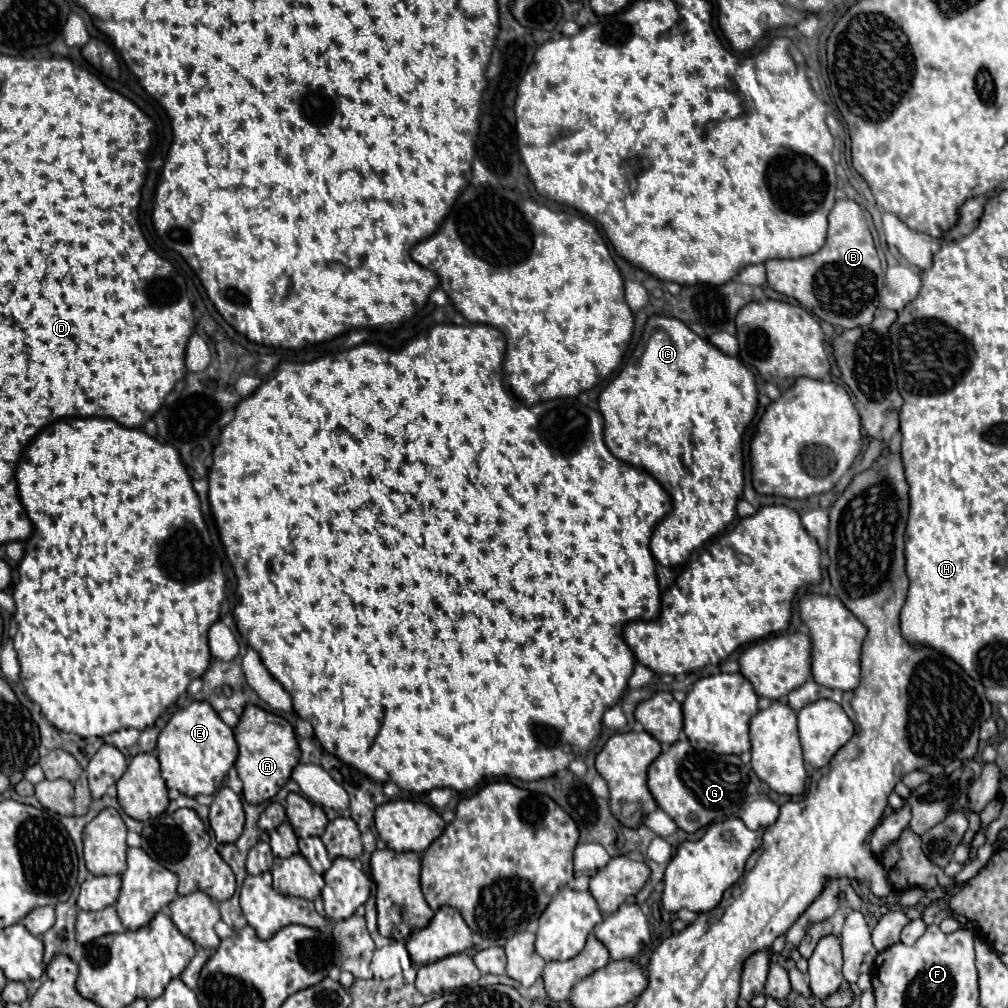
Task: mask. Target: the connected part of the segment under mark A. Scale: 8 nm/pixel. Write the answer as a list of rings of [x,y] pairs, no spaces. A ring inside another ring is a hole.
[[[246,705],[238,725],[234,727],[234,737],[240,749],[234,767],[244,783],[244,799],[252,805],[272,799],[280,791],[280,787],[290,779],[292,769],[300,761],[300,749],[294,727],[280,715],[268,713],[256,705]]]

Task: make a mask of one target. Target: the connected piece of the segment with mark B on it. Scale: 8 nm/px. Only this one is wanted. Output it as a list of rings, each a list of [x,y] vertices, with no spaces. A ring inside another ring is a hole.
[[[838,199],[834,203],[830,211],[828,239],[818,253],[800,259],[770,259],[764,265],[768,285],[774,291],[794,297],[806,311],[834,327],[864,327],[872,323],[874,311],[880,305],[878,289],[882,289],[884,281],[880,259],[862,209],[852,199]]]

